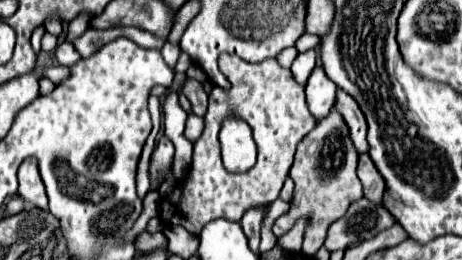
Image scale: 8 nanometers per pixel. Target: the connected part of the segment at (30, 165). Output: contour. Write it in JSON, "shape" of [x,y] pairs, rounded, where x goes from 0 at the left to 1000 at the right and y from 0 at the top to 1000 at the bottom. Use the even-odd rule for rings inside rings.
{"shape":[[[56,608],[43,646],[39,646],[39,746],[56,769],[69,777],[74,792],[104,808],[104,754],[95,731],[95,700],[82,662],[82,623],[78,608]]]}

